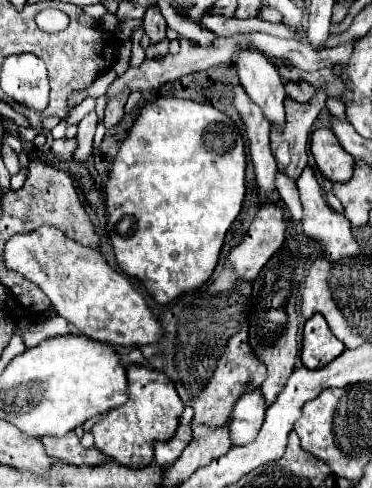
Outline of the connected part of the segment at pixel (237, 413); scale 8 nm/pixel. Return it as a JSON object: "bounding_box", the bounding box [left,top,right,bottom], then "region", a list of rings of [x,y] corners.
{"bounding_box":[228,391,266,445],"region":[[[248,391],[236,399],[228,419],[232,445],[248,445],[256,439],[264,421],[264,411],[266,405],[260,391]]]}

